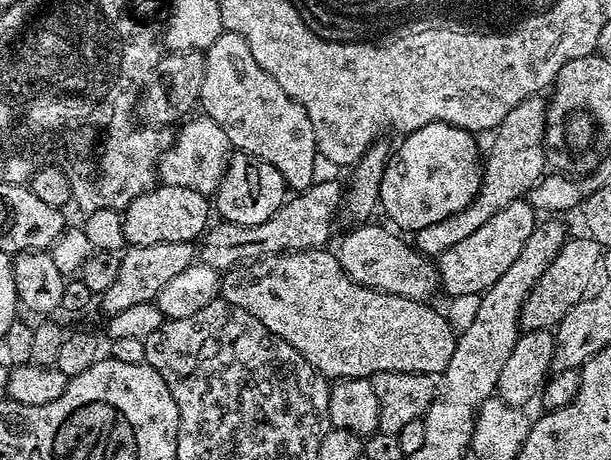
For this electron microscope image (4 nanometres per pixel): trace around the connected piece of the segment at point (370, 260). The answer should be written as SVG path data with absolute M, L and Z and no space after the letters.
M356 225L340 240L337 257L343 271L357 284L374 290L406 298L430 299L430 294L437 290L437 270L432 259L420 254L408 243L407 247L398 238L400 235L392 232L386 225L383 225L384 227L371 225Z

